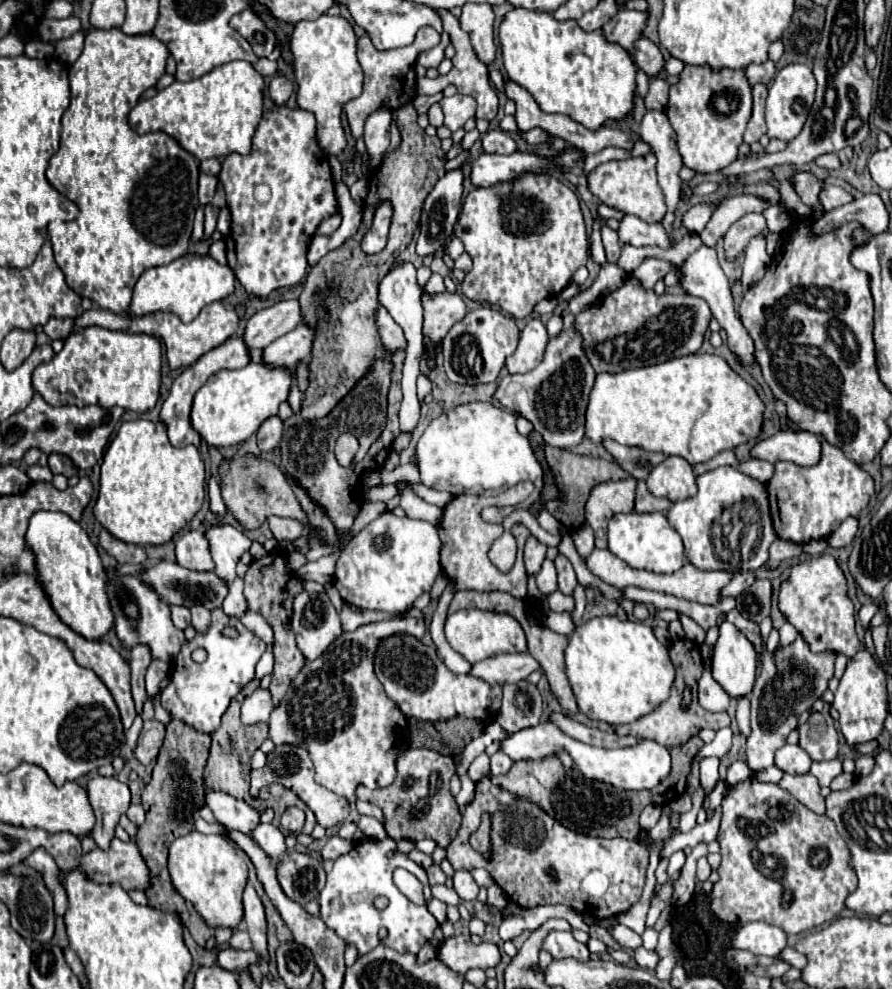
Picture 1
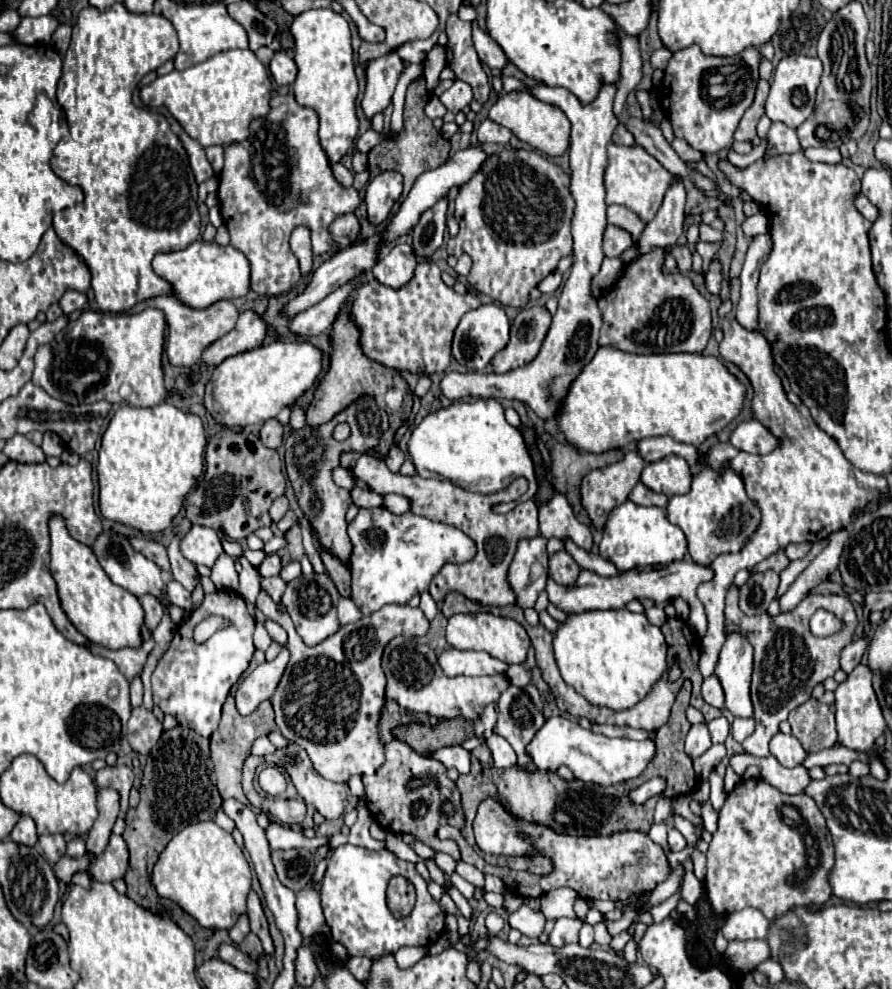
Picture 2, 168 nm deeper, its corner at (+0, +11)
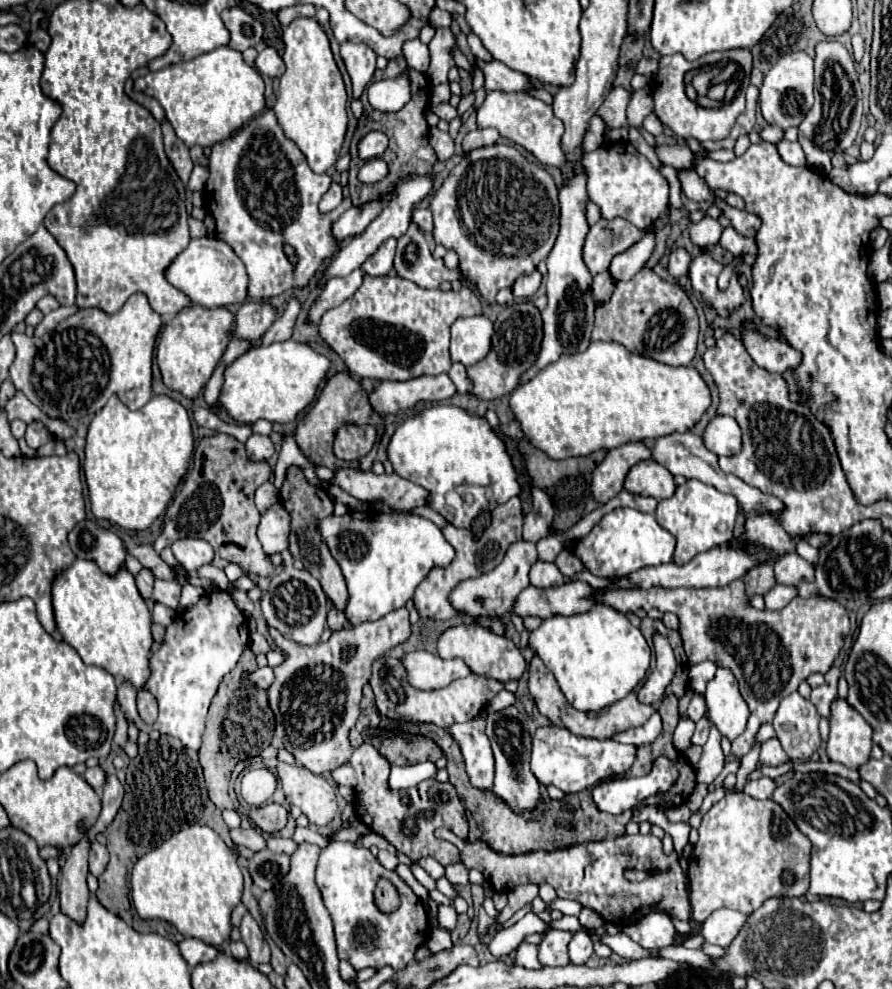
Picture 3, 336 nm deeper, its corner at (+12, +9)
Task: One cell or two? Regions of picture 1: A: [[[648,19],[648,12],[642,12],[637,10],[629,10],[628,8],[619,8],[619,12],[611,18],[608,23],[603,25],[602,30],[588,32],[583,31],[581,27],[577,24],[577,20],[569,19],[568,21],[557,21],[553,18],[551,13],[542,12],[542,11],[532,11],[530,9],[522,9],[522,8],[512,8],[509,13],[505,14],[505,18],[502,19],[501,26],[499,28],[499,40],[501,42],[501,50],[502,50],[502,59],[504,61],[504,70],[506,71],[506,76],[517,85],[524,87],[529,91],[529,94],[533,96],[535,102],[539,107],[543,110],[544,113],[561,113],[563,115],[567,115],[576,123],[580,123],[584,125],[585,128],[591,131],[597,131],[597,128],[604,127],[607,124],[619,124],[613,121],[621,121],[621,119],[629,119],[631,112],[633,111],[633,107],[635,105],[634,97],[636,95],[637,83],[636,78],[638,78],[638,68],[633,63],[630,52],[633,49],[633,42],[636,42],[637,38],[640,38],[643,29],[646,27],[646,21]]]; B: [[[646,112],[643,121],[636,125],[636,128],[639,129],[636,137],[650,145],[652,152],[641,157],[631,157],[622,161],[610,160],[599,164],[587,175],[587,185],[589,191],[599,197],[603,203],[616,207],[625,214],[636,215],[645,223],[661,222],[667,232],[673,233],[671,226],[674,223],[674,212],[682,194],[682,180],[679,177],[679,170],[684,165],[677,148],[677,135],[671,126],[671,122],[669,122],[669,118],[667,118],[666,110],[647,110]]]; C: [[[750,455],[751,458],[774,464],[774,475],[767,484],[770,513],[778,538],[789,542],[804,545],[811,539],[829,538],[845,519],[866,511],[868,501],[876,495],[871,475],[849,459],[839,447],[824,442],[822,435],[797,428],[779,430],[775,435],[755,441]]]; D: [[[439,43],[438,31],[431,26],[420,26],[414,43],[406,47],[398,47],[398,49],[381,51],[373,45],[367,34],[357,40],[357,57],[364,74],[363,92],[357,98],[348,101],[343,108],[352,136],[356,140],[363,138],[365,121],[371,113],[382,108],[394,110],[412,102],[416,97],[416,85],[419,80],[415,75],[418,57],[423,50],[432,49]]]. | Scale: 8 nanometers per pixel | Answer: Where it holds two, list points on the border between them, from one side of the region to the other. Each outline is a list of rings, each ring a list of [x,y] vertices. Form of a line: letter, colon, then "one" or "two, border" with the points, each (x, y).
A: two, border (601, 31), (601, 34), (608, 41), (620, 44), (629, 52)
B: two, border (652, 152), (655, 158), (658, 185), (665, 199), (665, 214), (661, 221)
C: two, border (823, 441), (820, 459), (813, 466), (802, 466), (790, 461), (777, 461), (774, 464)
D: one

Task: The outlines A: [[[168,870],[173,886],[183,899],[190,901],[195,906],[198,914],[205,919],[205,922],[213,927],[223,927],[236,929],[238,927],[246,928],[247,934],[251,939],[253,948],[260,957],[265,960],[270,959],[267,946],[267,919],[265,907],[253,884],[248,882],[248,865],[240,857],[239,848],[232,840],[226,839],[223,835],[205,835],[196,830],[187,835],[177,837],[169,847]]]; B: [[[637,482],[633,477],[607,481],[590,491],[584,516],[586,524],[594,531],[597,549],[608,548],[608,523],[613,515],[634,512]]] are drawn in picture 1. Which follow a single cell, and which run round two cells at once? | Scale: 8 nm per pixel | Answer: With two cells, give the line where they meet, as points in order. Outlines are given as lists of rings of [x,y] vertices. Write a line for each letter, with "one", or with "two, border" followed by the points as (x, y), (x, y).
A: two, border (248, 882), (244, 885), (241, 896), (243, 907), (242, 924)
B: one

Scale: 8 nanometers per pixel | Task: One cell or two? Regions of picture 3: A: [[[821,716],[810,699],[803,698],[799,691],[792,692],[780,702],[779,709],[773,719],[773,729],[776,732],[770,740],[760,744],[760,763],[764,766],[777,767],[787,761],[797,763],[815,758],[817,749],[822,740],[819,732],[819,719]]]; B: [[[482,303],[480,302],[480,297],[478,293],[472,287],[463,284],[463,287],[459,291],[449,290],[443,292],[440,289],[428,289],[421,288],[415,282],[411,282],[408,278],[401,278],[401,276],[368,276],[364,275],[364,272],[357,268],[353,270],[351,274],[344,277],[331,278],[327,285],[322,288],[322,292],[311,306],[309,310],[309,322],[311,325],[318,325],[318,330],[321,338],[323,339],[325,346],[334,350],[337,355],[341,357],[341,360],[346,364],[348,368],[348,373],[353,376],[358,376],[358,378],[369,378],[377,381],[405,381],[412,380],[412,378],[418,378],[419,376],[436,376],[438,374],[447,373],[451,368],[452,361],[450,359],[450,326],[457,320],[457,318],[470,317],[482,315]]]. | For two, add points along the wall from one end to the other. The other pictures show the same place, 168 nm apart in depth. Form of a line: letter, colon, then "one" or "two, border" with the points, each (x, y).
A: two, border (775, 736), (782, 748), (790, 760)
B: two, border (364, 275), (356, 290), (341, 303), (331, 307), (320, 318), (318, 325)

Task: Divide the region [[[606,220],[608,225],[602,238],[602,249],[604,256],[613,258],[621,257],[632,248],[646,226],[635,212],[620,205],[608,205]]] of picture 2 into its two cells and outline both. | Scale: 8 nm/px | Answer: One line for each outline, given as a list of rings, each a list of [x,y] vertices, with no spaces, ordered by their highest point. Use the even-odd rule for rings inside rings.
[[[608,205],[606,209],[606,220],[608,223],[629,232],[635,244],[640,239],[643,229],[646,226],[646,223],[643,223],[635,212],[620,205]]]
[[[608,223],[602,238],[602,249],[604,256],[621,257],[621,255],[632,248],[635,243],[629,232],[618,226]]]

